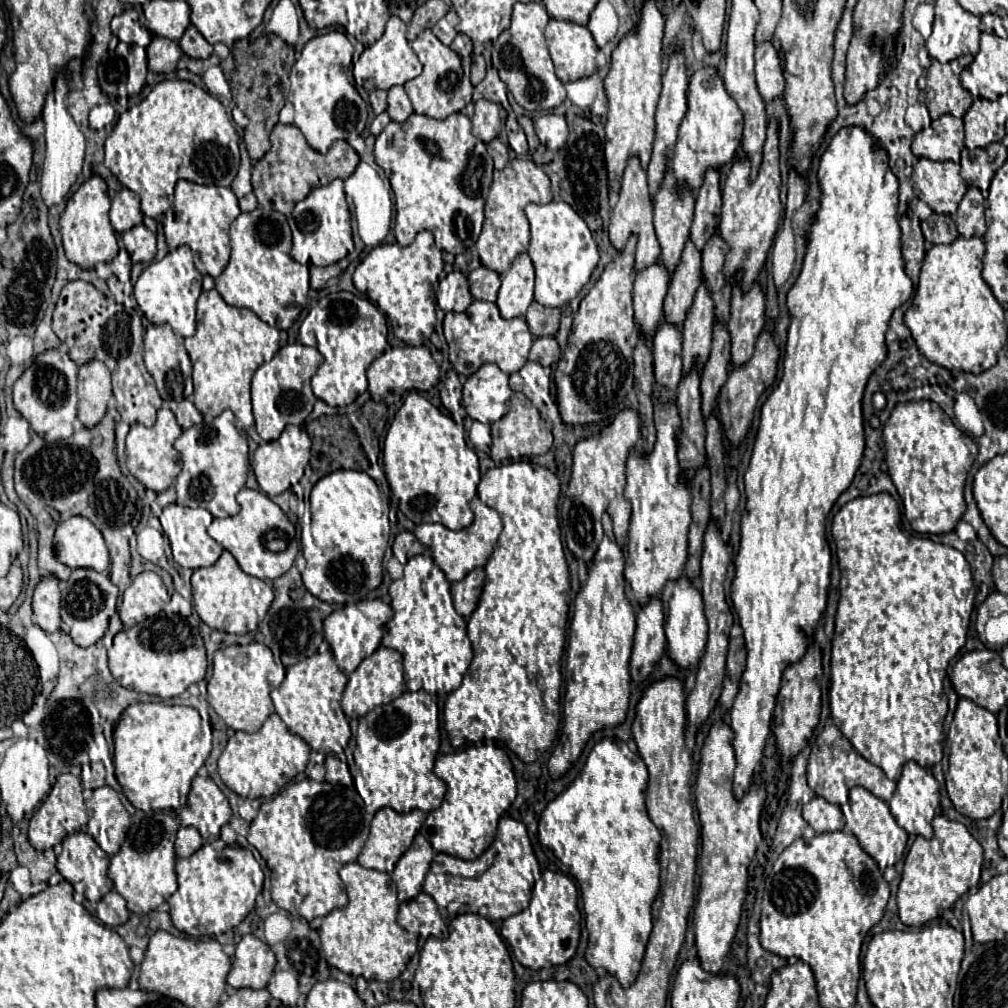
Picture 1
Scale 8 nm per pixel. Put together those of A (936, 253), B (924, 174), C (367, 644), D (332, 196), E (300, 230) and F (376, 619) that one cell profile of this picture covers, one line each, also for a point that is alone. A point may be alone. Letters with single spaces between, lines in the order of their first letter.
A
B
C F
D E

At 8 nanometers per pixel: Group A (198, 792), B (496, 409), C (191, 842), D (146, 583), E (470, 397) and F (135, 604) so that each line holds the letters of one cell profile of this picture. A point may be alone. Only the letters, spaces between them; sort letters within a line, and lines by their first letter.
A
B E
C
D F

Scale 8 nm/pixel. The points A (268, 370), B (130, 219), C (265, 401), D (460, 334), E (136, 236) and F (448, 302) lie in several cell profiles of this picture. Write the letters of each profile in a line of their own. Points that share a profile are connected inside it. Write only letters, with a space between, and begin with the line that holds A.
A C
B
D
E
F

